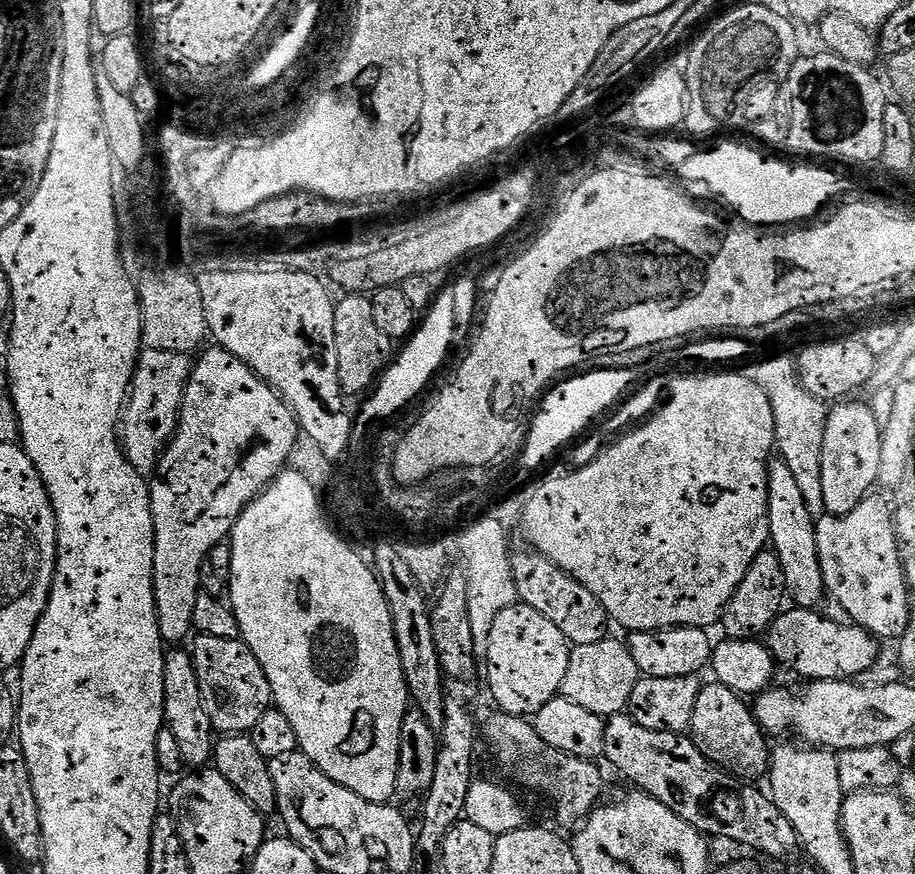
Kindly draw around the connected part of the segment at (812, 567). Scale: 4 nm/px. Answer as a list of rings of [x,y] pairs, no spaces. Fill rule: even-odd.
[[[776,458],[766,468],[768,476],[768,511],[766,513],[766,528],[772,535],[771,551],[776,553],[782,566],[784,583],[793,596],[795,603],[802,608],[815,609],[820,599],[825,599],[826,589],[822,570],[818,562],[818,550],[816,549],[816,525],[814,512],[808,508],[805,498],[798,490],[794,477],[790,474],[790,468],[784,461]]]

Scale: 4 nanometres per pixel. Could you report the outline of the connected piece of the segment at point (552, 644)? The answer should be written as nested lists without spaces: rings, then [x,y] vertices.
[[[515,603],[506,605],[488,628],[488,641],[484,644],[484,660],[488,665],[484,668],[484,676],[488,679],[488,688],[496,703],[493,705],[499,711],[509,712],[511,716],[527,717],[557,695],[568,665],[570,641],[564,637],[562,630],[558,630],[558,626],[554,626],[554,622],[550,622],[550,618],[538,614],[538,610],[529,604]]]

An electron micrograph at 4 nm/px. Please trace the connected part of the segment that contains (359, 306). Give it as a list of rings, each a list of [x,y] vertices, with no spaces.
[[[348,294],[333,303],[330,319],[330,340],[336,343],[336,383],[345,397],[351,398],[359,392],[367,393],[373,387],[384,360],[385,337],[378,330],[372,317],[371,301],[364,294]]]

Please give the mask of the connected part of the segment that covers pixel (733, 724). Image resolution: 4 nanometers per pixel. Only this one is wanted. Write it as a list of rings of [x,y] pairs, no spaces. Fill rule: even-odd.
[[[711,683],[701,687],[692,710],[690,736],[697,750],[713,764],[728,770],[760,768],[763,764],[764,768],[770,760],[770,747],[764,741],[766,733],[754,717],[753,709],[744,705],[740,701],[743,699],[725,684]]]

